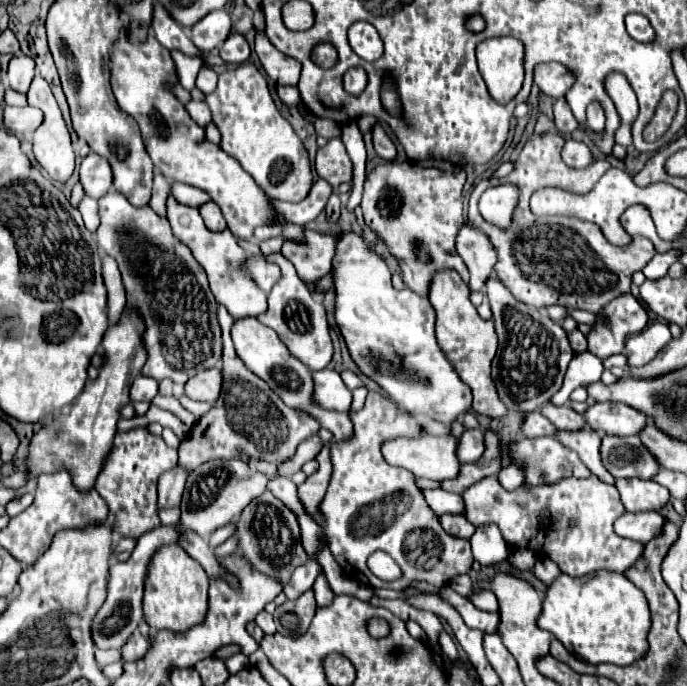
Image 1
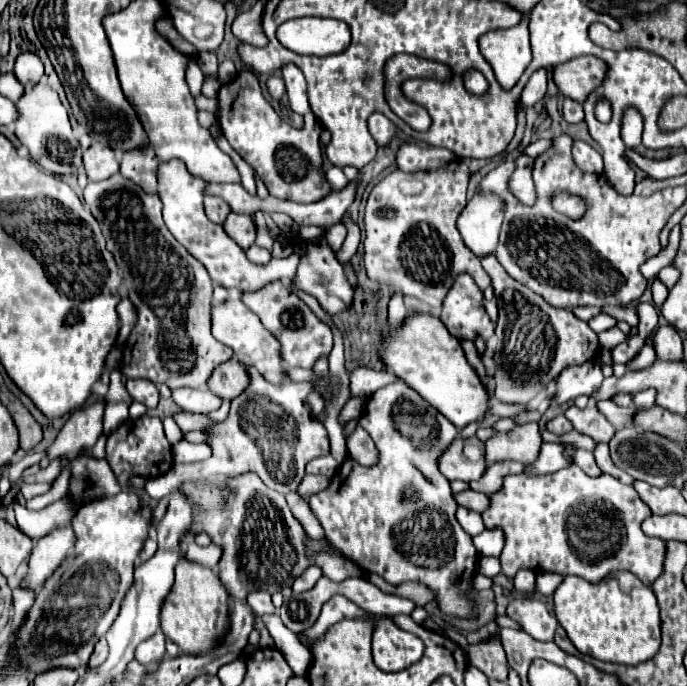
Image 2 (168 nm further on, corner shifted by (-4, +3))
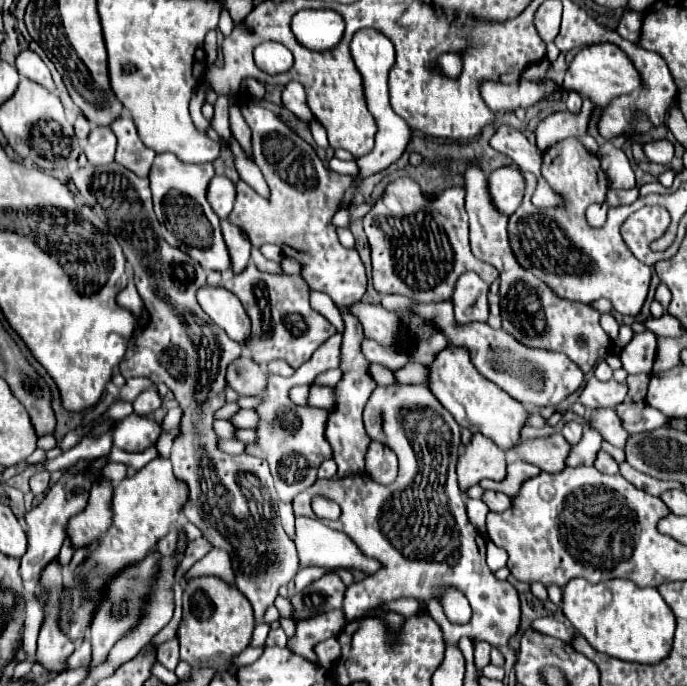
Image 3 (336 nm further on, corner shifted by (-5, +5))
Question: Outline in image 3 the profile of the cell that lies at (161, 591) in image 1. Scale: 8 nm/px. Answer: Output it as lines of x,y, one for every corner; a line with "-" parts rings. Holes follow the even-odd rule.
199,576
187,580
183,588
183,618
177,628
183,662
189,666
227,668
229,660
247,648
253,626
251,604
239,590
235,590
233,584
219,580
217,576

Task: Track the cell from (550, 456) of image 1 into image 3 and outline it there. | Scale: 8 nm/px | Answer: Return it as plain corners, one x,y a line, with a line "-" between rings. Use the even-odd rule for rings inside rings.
603,450
597,452
597,458
595,458
595,468
603,474
617,474
619,468
617,468
617,462

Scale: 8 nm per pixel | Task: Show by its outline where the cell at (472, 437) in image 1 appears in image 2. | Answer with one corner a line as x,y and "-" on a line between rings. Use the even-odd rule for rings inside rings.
528,422
516,426
512,432
498,432
486,442
486,462
496,464
504,460
514,460
524,466
532,466
540,454
542,436
538,422

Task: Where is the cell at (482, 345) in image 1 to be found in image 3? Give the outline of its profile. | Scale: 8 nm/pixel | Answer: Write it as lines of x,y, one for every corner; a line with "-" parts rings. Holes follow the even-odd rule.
467,272
459,278
451,298
455,308
455,320
459,324
487,322
489,316
487,290
489,286
475,272

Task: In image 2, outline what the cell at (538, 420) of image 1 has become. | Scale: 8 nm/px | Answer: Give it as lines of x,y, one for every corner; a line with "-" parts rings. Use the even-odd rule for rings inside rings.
558,416
558,418
554,418
554,420
550,420
548,424
546,424
546,428
550,430
550,432
554,432
554,434
566,434
566,432
570,432
570,430
574,430
574,426
570,424
570,420
566,420
566,416

